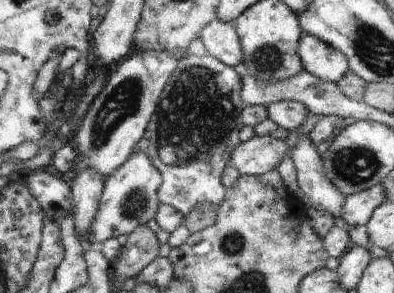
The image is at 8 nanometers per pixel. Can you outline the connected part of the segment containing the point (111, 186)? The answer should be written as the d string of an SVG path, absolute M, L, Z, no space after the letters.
M133 153L131 158L112 177L106 180L100 209L94 225L88 235L88 247L99 246L109 239L130 235L140 225L146 225L154 219L154 213L160 202L157 200L157 191L161 187L161 173L154 165L153 158L147 153Z

